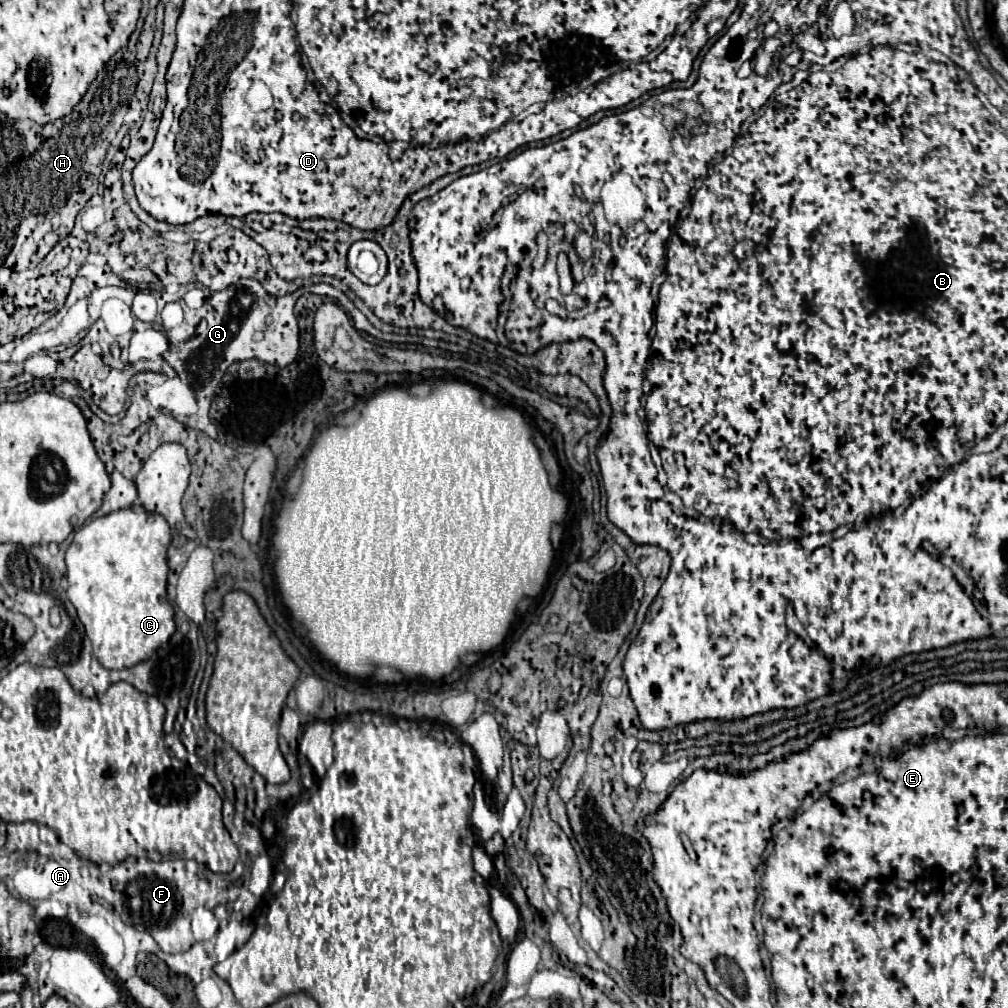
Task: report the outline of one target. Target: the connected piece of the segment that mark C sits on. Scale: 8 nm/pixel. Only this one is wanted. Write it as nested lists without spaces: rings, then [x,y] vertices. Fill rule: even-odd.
[[[131,506],[131,508],[123,508],[123,510],[117,510],[117,512],[111,512],[107,516],[101,516],[101,518],[93,518],[89,524],[85,524],[83,528],[77,530],[77,534],[73,536],[73,542],[65,554],[65,562],[67,562],[67,580],[69,580],[69,588],[67,588],[67,598],[71,600],[71,604],[77,608],[77,616],[81,620],[81,624],[85,626],[85,632],[87,632],[87,638],[91,640],[93,644],[93,656],[99,660],[101,666],[105,668],[115,668],[115,670],[123,670],[123,668],[131,668],[139,662],[145,662],[151,658],[151,654],[171,638],[171,634],[175,632],[175,620],[173,620],[173,608],[167,600],[167,572],[169,572],[169,566],[167,566],[167,546],[171,542],[171,530],[169,530],[169,524],[167,520],[161,516],[161,514],[155,514],[155,512],[147,512],[143,506]]]

